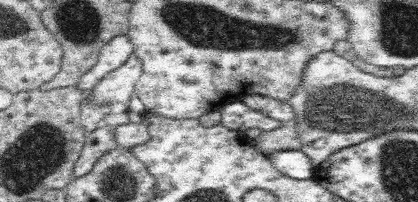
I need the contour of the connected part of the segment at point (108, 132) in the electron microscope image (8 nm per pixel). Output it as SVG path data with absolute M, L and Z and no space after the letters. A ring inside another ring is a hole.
M106 125L104 129L96 129L86 134L84 146L81 150L81 157L75 163L73 177L87 175L102 156L121 147L121 145L118 145L116 137L114 137L114 131L115 127Z

